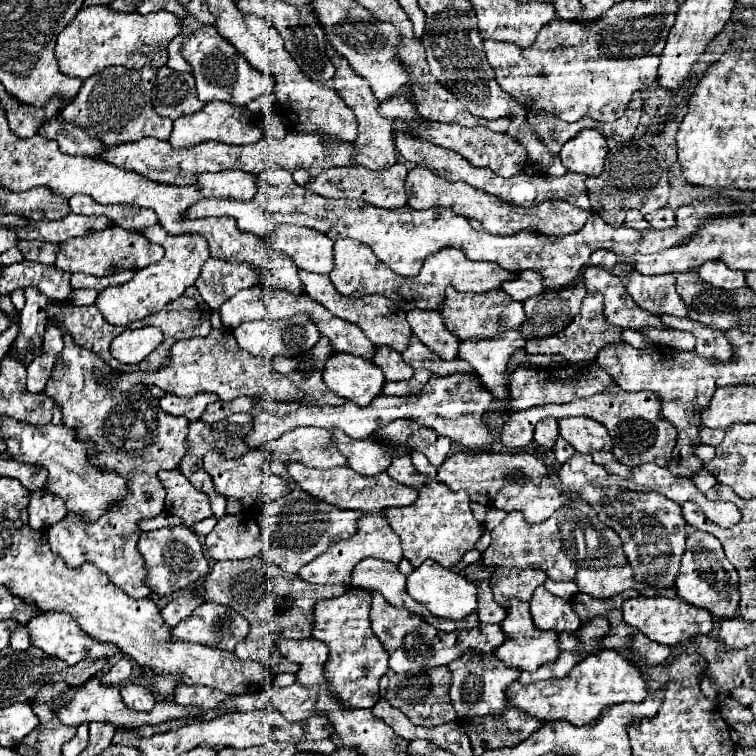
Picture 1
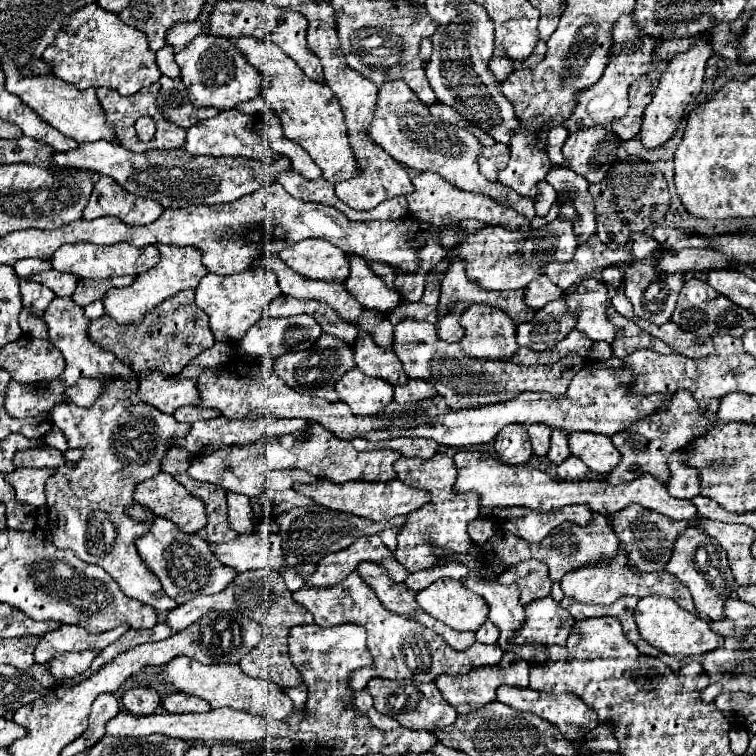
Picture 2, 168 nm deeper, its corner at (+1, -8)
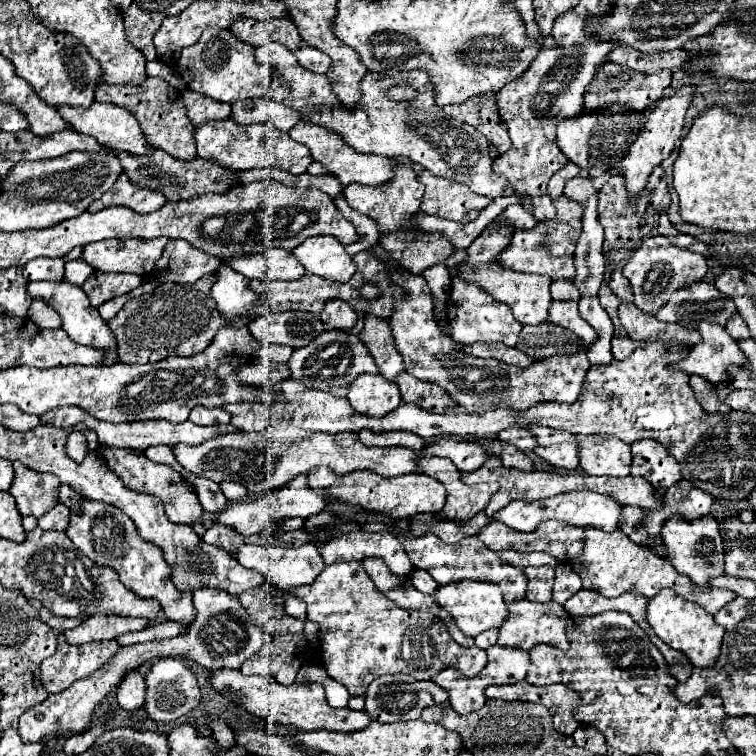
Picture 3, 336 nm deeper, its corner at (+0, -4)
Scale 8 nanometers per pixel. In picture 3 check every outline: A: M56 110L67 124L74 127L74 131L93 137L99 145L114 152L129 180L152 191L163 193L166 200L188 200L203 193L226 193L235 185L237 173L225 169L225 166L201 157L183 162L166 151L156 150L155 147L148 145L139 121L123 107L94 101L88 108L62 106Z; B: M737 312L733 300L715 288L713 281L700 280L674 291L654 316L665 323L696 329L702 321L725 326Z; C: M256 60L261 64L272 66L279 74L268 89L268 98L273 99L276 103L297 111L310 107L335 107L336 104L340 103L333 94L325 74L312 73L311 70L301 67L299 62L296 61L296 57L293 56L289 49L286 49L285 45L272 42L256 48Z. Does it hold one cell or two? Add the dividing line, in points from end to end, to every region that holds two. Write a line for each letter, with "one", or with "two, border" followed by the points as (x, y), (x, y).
A: two, border (155, 149), (152, 153), (142, 155), (121, 151), (114, 152)
B: one
C: one

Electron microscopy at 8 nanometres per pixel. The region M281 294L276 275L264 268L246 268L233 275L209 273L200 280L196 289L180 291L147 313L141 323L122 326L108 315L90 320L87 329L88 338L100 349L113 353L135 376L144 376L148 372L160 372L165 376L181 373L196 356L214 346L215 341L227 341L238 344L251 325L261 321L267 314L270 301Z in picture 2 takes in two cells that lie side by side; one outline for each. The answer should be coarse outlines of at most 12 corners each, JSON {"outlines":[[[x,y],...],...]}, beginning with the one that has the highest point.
{"outlines":[[[269,269],[208,272],[195,304],[238,344],[280,294]],[[195,290],[88,338],[135,376],[181,373],[215,343]]]}

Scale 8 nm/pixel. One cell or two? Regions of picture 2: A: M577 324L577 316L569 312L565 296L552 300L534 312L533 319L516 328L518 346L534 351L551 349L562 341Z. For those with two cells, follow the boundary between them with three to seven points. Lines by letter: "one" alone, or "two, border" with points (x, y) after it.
A: one

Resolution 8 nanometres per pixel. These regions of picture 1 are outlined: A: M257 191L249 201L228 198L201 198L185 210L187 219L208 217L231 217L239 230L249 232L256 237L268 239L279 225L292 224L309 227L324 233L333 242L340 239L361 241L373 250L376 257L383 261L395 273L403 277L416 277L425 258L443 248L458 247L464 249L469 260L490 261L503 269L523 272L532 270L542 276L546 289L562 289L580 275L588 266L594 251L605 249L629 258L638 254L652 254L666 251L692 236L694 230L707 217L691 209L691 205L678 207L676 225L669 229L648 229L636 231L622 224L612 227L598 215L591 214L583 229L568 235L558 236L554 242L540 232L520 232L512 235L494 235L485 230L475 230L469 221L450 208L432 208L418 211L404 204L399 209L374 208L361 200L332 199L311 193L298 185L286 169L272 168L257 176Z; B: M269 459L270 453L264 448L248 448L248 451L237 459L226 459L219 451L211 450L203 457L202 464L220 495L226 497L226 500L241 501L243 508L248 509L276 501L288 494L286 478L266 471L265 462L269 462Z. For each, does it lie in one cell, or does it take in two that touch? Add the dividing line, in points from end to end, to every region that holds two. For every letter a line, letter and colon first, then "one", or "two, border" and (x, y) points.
A: one
B: one

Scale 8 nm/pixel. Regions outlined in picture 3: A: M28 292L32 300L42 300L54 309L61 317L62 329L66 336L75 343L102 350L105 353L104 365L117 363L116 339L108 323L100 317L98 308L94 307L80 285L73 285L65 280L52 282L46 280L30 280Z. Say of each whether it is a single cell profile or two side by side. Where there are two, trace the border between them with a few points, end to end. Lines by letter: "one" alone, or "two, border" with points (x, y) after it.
A: one

